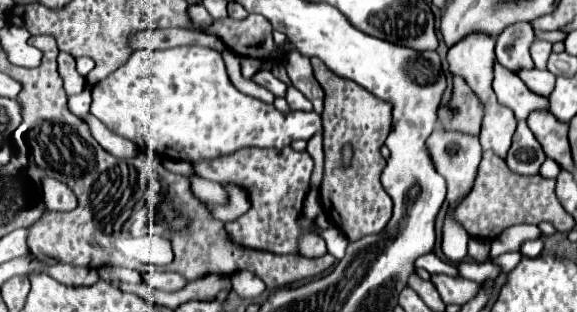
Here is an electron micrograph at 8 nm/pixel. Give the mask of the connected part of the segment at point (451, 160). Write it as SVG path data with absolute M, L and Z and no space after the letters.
M439 126L433 130L433 134L427 138L427 152L433 162L433 168L445 178L447 182L447 200L444 201L435 221L436 242L433 252L440 258L445 259L441 250L441 230L445 220L448 202L453 202L461 196L469 194L469 188L473 188L475 176L477 176L477 166L481 162L481 144L479 138L461 134L461 132L445 132Z

